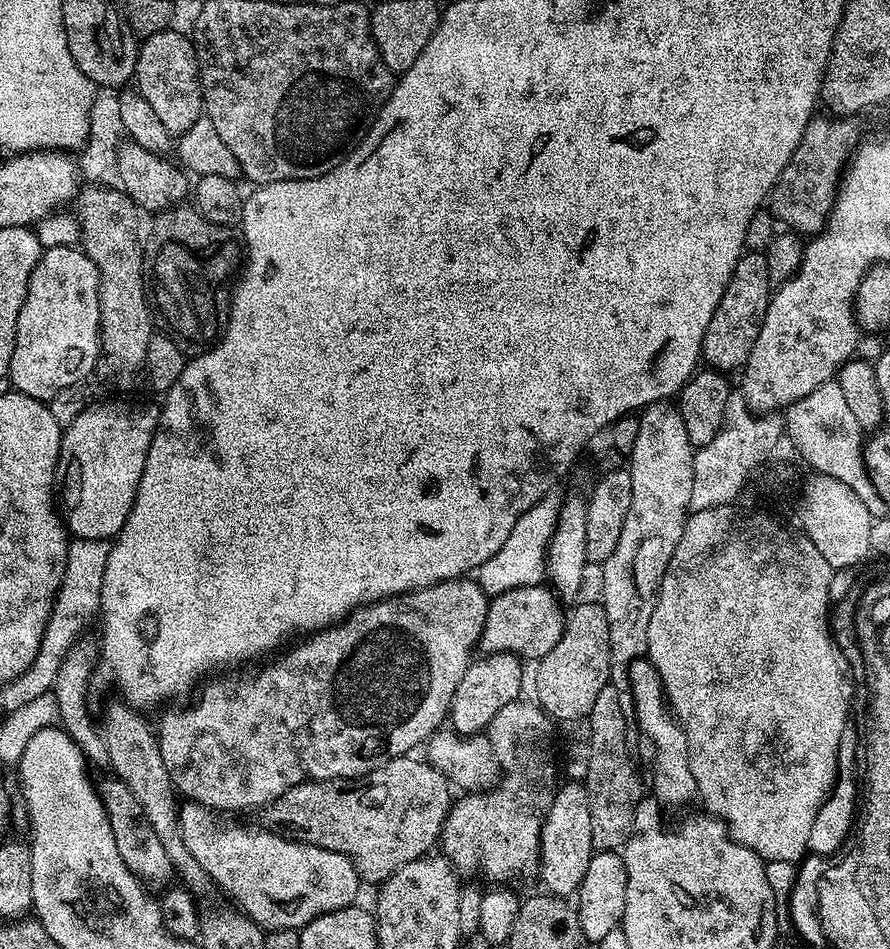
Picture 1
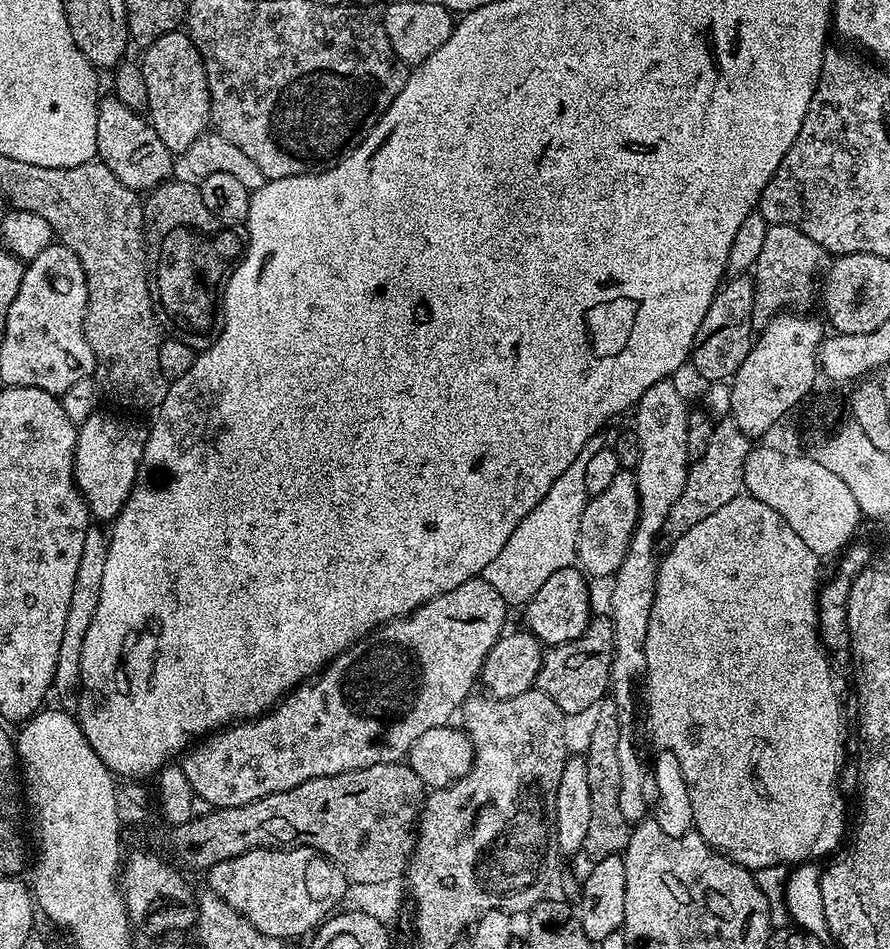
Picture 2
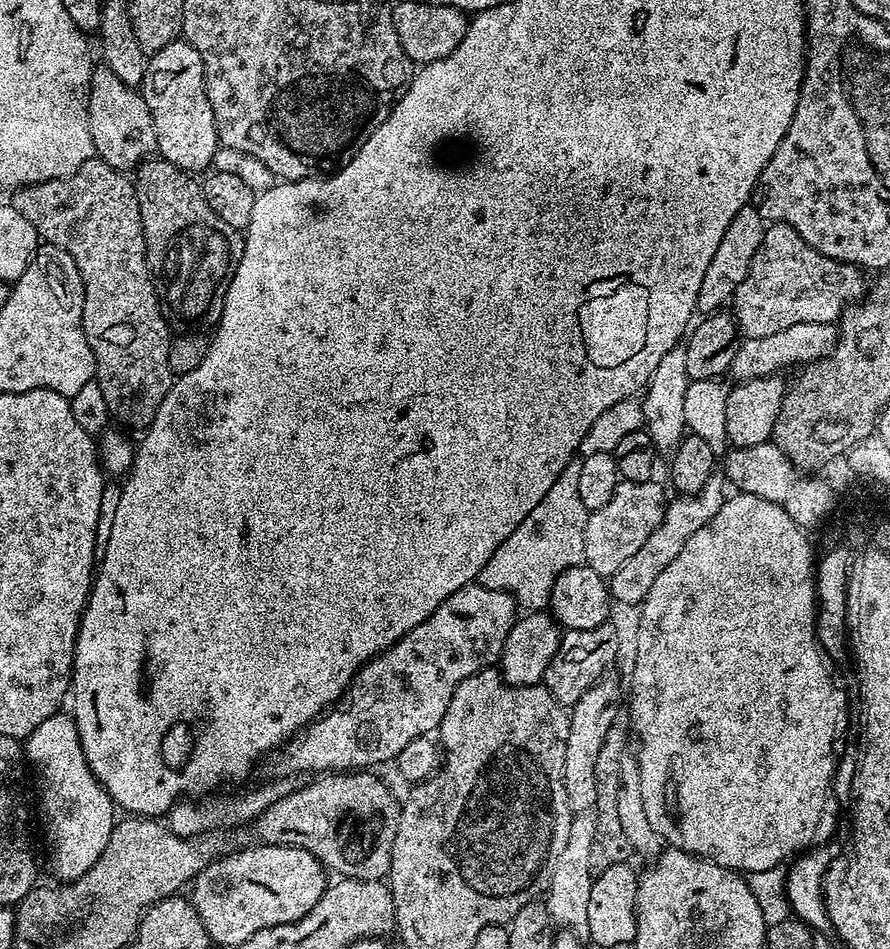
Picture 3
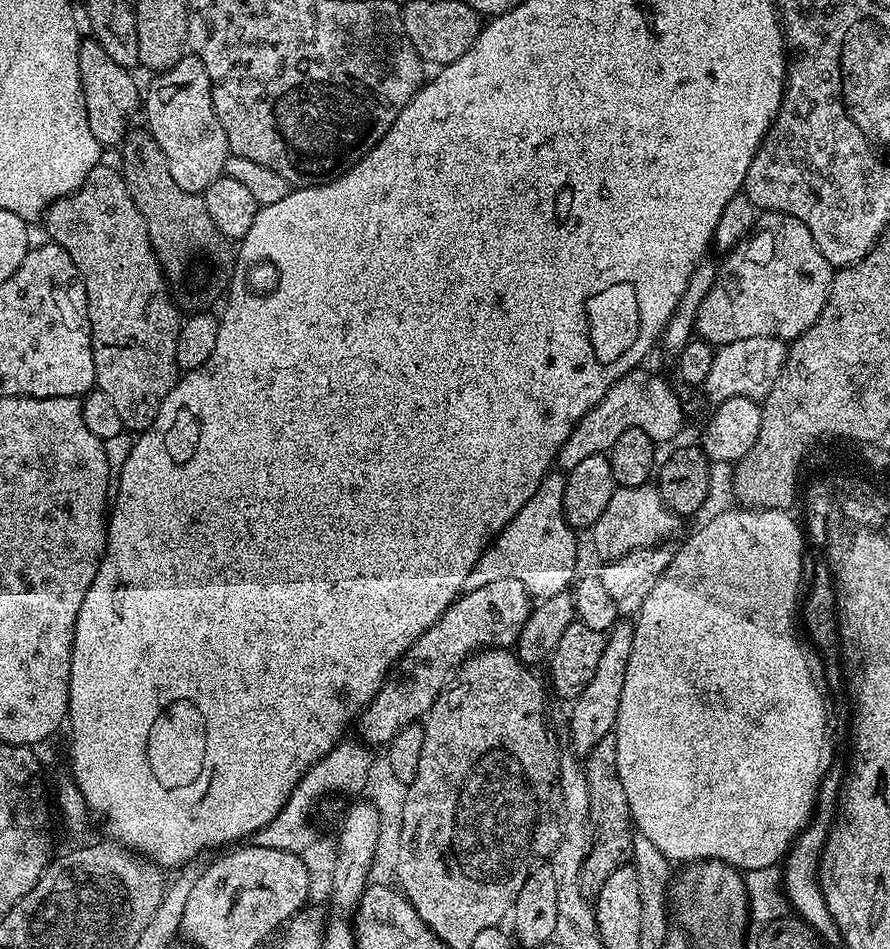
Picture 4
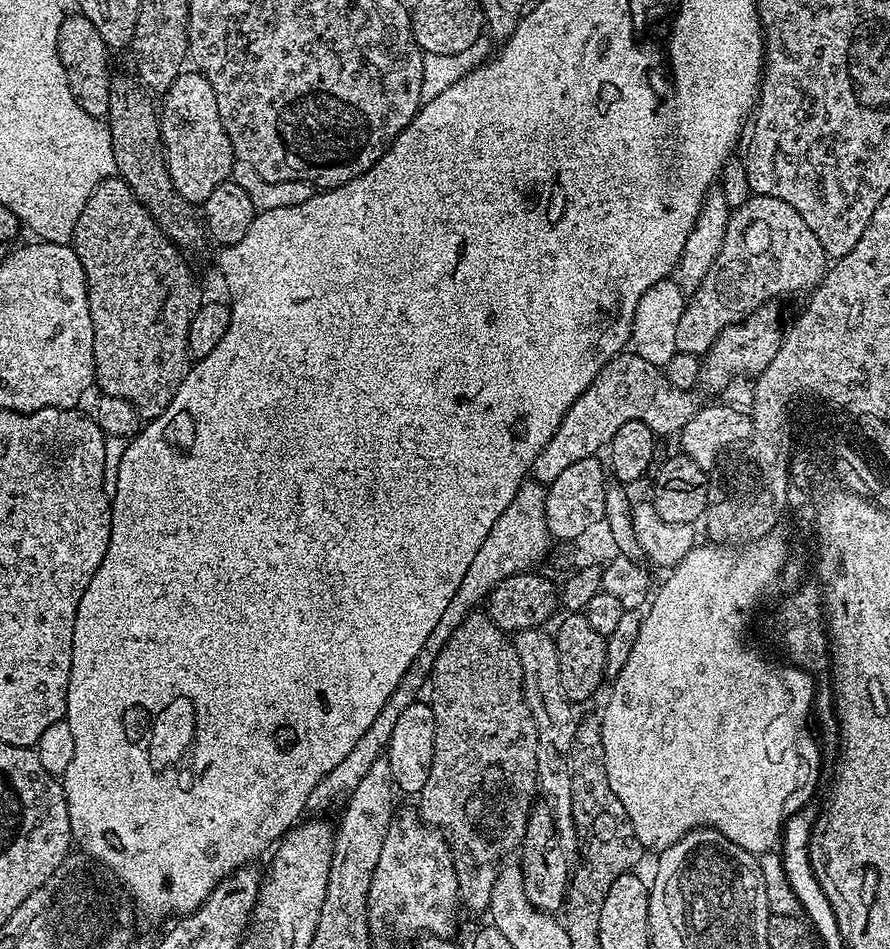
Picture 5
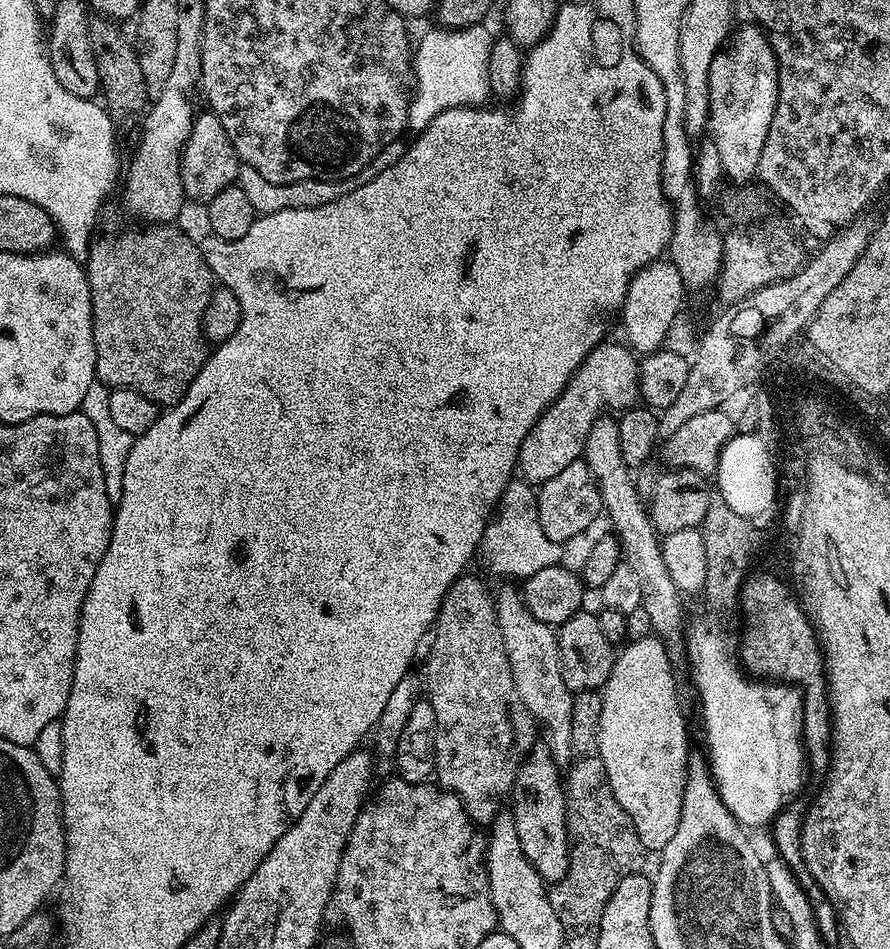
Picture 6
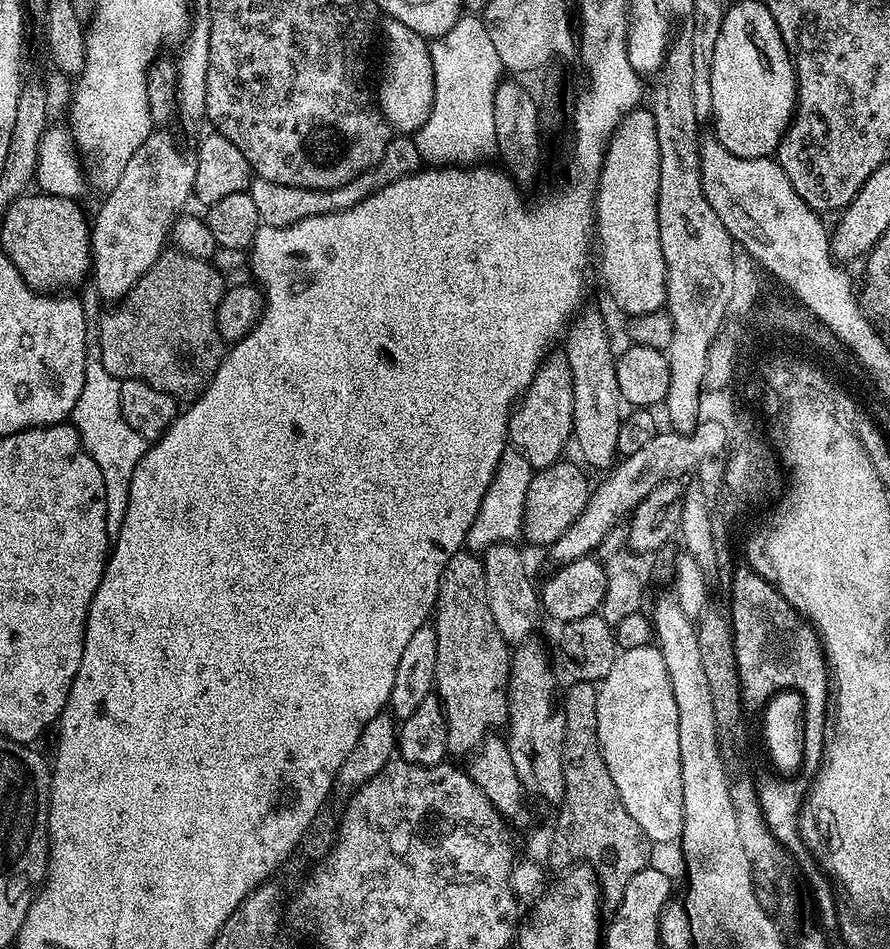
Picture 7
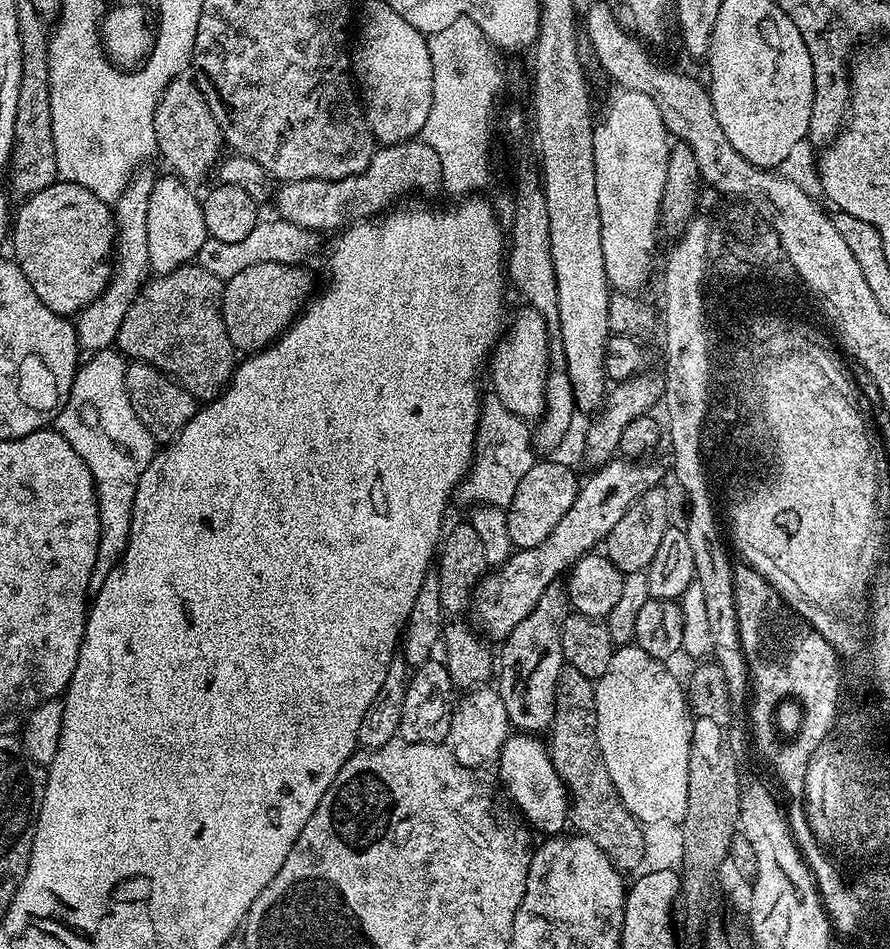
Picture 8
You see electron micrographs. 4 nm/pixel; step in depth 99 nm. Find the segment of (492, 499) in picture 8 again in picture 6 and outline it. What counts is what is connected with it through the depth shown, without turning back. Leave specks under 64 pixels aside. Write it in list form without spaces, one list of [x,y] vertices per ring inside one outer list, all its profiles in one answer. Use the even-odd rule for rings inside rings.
[[[514,478],[501,494],[494,518],[484,527],[484,537],[478,549],[478,560],[490,571],[500,576],[517,576],[517,581],[523,582],[530,574],[538,574],[538,570],[546,570],[546,566],[563,561],[565,545],[548,540],[542,522],[538,522],[537,495],[537,489],[523,478]]]

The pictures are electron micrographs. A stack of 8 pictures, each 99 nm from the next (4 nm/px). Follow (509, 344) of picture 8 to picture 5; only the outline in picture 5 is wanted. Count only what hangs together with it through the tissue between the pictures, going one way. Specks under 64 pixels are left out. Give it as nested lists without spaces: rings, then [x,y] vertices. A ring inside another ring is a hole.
[[[633,350],[621,352],[601,370],[594,382],[590,382],[574,406],[566,410],[554,438],[550,438],[538,458],[534,458],[531,479],[544,485],[552,484],[554,478],[558,478],[562,470],[574,466],[574,462],[603,453],[625,422],[641,420],[658,438],[675,437],[702,407],[702,400],[696,395],[695,391],[670,386],[660,366],[651,365]]]

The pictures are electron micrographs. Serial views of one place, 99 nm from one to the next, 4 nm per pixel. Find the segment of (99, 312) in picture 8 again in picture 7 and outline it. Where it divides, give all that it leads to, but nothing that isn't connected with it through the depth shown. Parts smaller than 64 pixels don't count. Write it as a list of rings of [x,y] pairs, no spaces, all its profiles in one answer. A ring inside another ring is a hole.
[[[154,130],[134,150],[121,177],[107,191],[106,200],[90,224],[90,281],[102,299],[119,302],[136,285],[138,278],[142,278],[142,274],[154,266],[161,252],[165,251],[170,240],[171,223],[193,193],[195,169],[195,159],[189,155],[182,156],[173,138],[160,130]]]

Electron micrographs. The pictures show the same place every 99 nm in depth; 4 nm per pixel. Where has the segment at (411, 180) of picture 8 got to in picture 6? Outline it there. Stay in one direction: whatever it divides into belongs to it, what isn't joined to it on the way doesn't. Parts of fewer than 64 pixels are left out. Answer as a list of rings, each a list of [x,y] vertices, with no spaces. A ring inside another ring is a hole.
[[[403,139],[390,142],[363,170],[345,180],[303,180],[289,184],[275,184],[270,182],[270,178],[262,178],[262,174],[258,174],[258,170],[254,170],[248,164],[241,163],[240,172],[236,176],[236,184],[246,194],[254,212],[262,216],[278,214],[278,210],[290,210],[291,208],[302,210],[314,206],[326,206],[326,202],[334,202],[346,194],[350,194],[350,190],[370,182],[370,178],[382,174],[382,170],[390,170],[390,166],[394,166],[394,162],[398,162],[398,158],[402,158],[405,147],[406,144]]]

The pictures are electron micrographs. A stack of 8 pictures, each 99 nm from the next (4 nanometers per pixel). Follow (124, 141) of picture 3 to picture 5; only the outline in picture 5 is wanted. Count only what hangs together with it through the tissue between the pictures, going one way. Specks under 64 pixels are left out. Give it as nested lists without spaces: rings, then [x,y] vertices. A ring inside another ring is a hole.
[[[79,14],[65,15],[62,26],[56,32],[58,58],[65,67],[66,79],[73,91],[74,98],[86,113],[97,117],[107,117],[110,102],[110,82],[114,69],[108,65],[110,49],[108,43],[94,30],[94,22]]]

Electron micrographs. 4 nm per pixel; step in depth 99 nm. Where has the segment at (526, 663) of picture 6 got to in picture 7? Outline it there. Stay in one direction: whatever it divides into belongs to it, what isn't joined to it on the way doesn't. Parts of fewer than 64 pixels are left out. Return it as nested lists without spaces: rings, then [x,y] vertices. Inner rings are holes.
[[[515,543],[495,544],[482,554],[486,570],[486,598],[490,602],[490,614],[498,622],[502,638],[510,646],[520,646],[536,628],[536,608],[538,612],[538,588],[528,577],[528,564]]]

